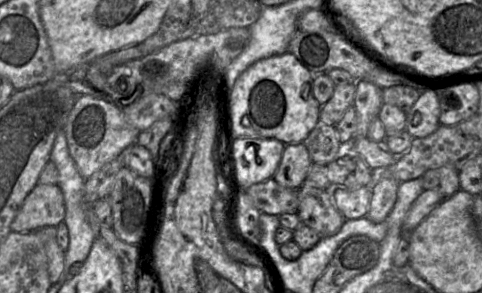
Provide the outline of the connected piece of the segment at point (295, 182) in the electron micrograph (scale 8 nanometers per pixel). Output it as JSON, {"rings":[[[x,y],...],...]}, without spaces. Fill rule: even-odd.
{"rings":[[[303,142],[285,145],[280,163],[272,178],[283,187],[299,189],[305,182],[312,163]]]}

